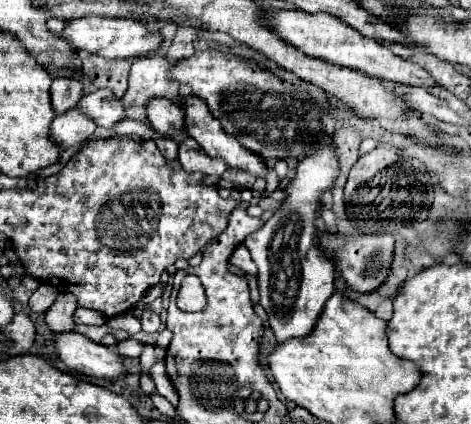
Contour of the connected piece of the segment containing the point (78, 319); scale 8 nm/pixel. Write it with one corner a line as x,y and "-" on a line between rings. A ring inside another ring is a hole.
78,306
78,308
74,310
72,320
74,320
76,324
86,324
86,326
102,326
102,324
106,322
106,316
104,316
102,312
98,312
98,310
88,310
88,308

